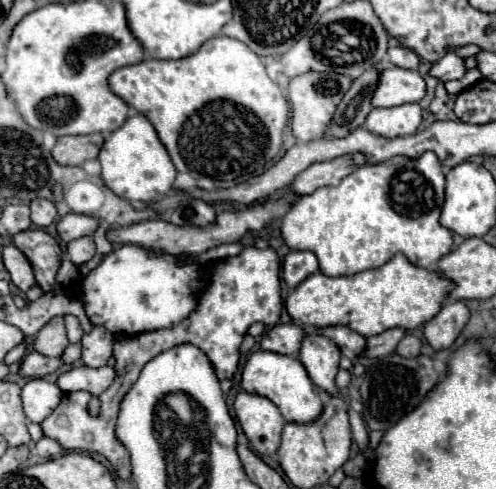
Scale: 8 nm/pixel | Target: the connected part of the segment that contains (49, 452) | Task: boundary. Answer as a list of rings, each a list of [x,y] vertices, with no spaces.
[[[42,436],[38,442],[36,442],[36,452],[40,454],[40,456],[44,456],[44,458],[58,458],[58,456],[62,456],[62,446],[56,442],[56,440],[52,440],[52,438],[48,438],[48,436]]]

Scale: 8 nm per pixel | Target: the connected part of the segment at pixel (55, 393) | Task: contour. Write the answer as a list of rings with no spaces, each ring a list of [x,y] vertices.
[[[32,378],[22,386],[22,408],[32,422],[42,422],[60,404],[60,398],[58,384],[44,378]]]

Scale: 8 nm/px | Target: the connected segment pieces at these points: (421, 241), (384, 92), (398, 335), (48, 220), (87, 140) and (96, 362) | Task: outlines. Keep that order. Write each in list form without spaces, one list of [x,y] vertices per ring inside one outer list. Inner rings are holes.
[[[434,152],[420,158],[394,156],[386,162],[356,168],[338,186],[322,186],[312,194],[300,196],[290,212],[282,218],[282,238],[290,250],[310,250],[318,256],[320,272],[326,276],[352,276],[364,270],[380,268],[402,252],[412,264],[432,268],[452,248],[452,232],[440,226],[440,210],[444,204],[444,170]],[[410,170],[410,184],[400,180],[400,172]]]
[[[388,66],[380,70],[378,86],[372,96],[372,106],[390,108],[408,102],[420,102],[424,94],[426,94],[426,84],[416,70]]]
[[[392,328],[392,330],[386,330],[378,336],[370,336],[366,338],[366,348],[364,348],[364,356],[366,358],[382,358],[382,356],[388,356],[396,350],[396,344],[402,340],[402,336],[406,336],[406,330],[402,328]]]
[[[36,198],[30,202],[30,210],[32,210],[32,222],[36,226],[50,226],[52,222],[58,220],[58,210],[54,206],[54,202],[46,200],[46,198]]]
[[[102,134],[62,136],[52,148],[52,158],[60,166],[82,166],[86,160],[94,160],[98,156],[102,142]]]
[[[94,326],[82,338],[82,362],[90,368],[106,366],[108,358],[112,356],[112,334],[104,328]]]

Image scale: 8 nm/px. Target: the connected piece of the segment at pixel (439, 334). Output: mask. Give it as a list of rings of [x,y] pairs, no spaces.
[[[448,302],[430,322],[426,322],[424,338],[434,350],[448,350],[468,320],[470,312],[464,302]]]

